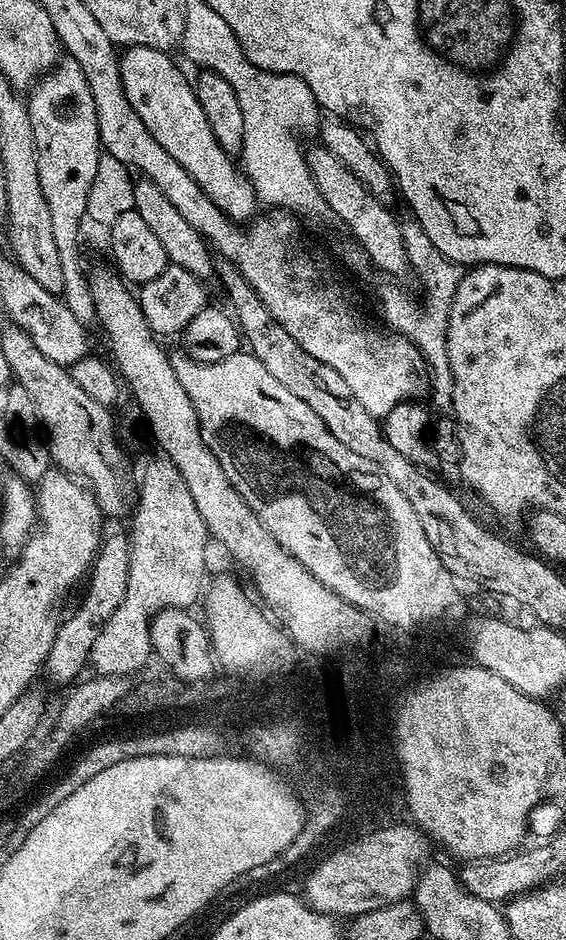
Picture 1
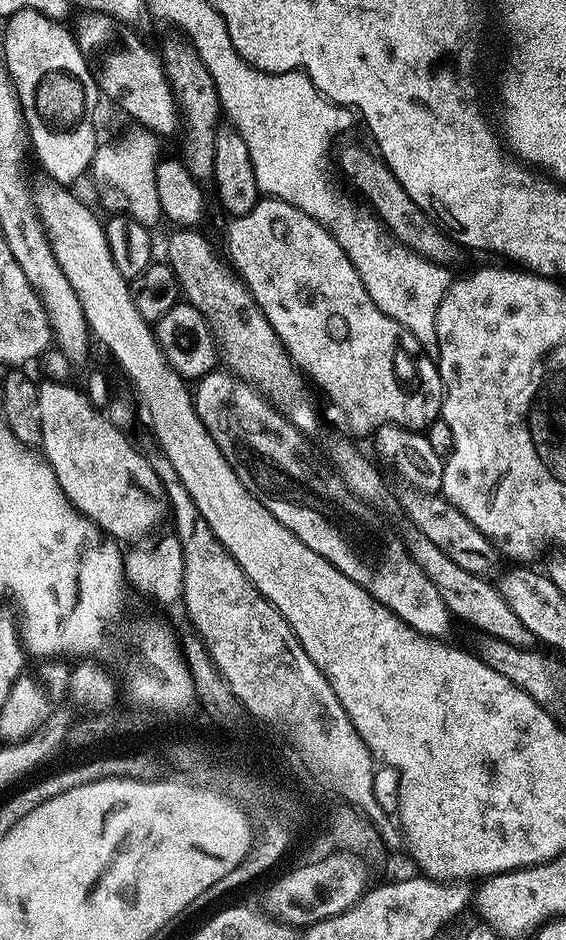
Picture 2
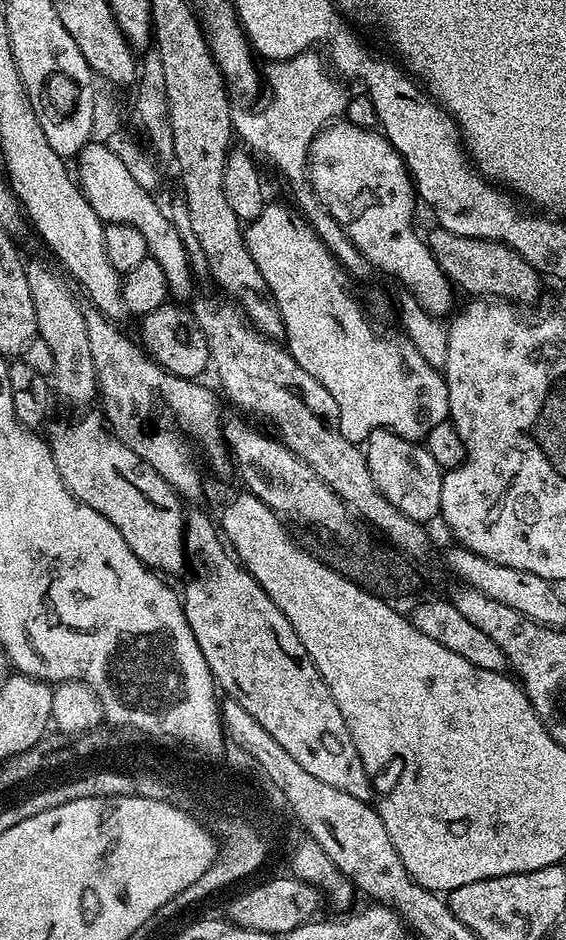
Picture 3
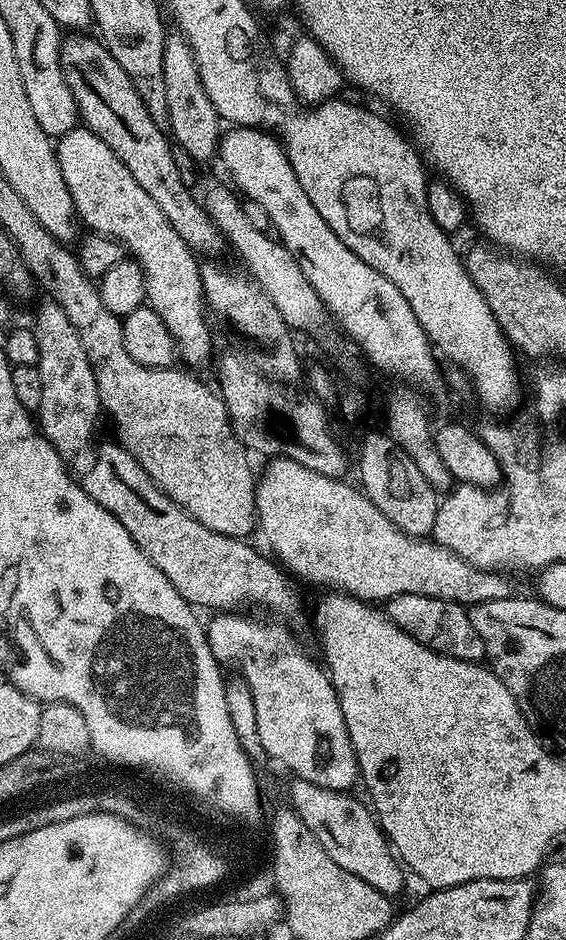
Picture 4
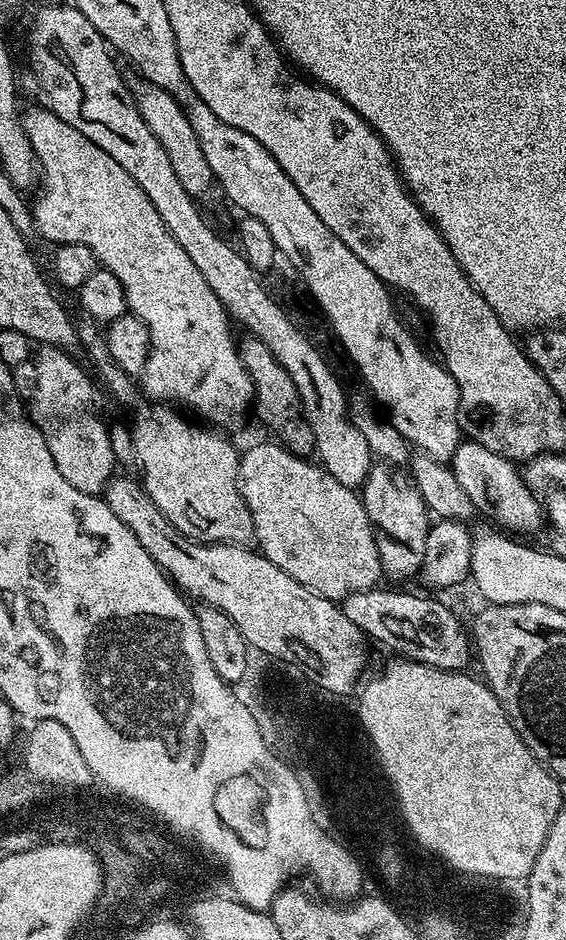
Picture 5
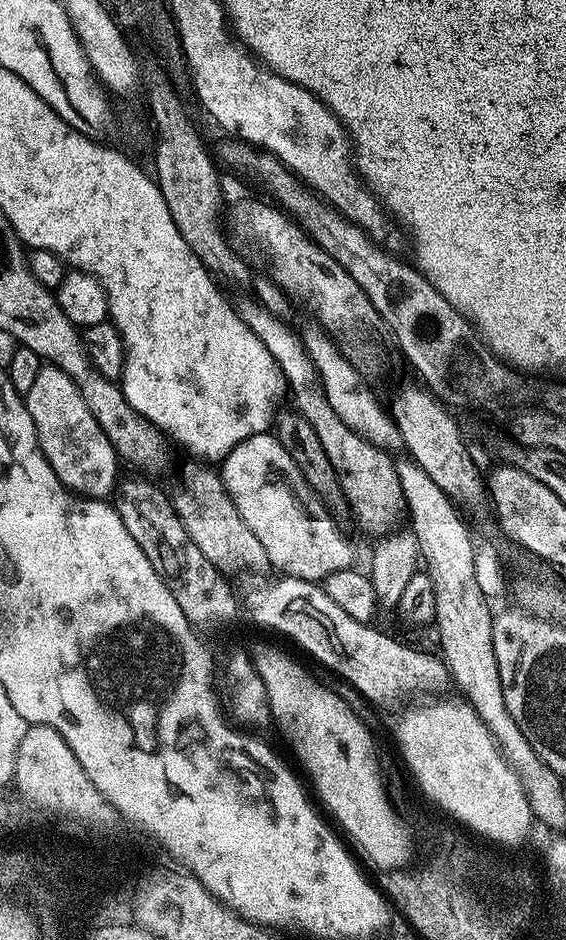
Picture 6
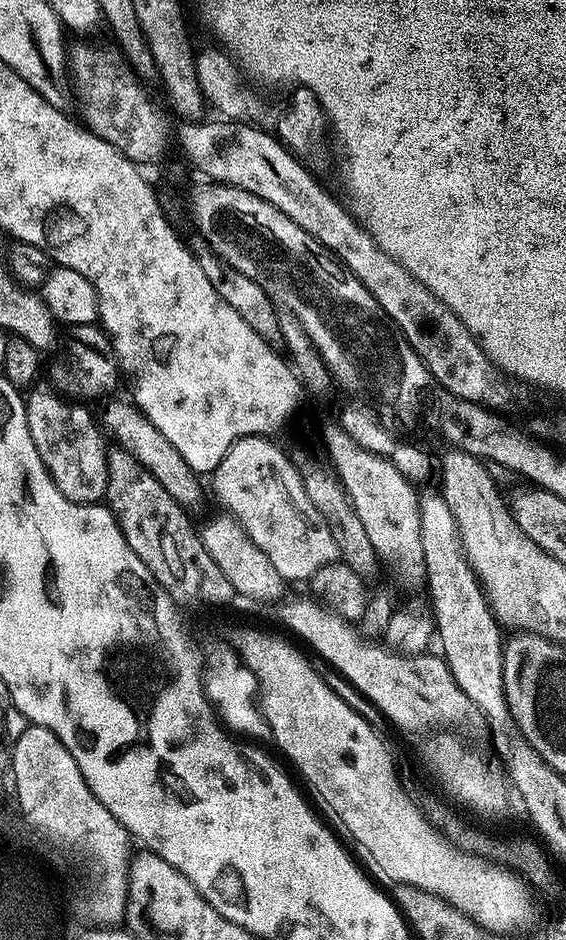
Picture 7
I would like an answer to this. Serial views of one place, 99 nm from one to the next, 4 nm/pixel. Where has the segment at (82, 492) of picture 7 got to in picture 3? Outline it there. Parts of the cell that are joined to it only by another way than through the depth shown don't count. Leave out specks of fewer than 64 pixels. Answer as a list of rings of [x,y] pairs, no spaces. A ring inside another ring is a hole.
[[[31,264],[25,267],[26,282],[30,286],[30,298],[34,298],[34,318],[36,319],[36,334],[39,340],[46,342],[51,357],[54,358],[54,370],[50,377],[50,387],[55,399],[65,400],[68,404],[88,404],[97,399],[96,375],[94,362],[90,358],[90,338],[86,334],[85,311],[76,306],[75,300],[68,293],[68,288],[44,264]]]

